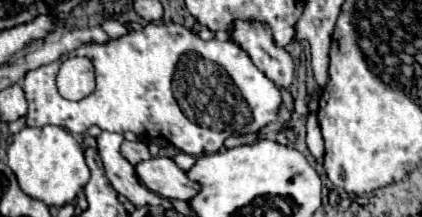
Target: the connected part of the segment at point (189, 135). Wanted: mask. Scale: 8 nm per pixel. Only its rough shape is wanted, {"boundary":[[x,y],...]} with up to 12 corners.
{"boundary":[[150,22],[26,72],[26,126],[92,124],[196,158],[206,128],[258,132],[280,88],[232,40]]}

